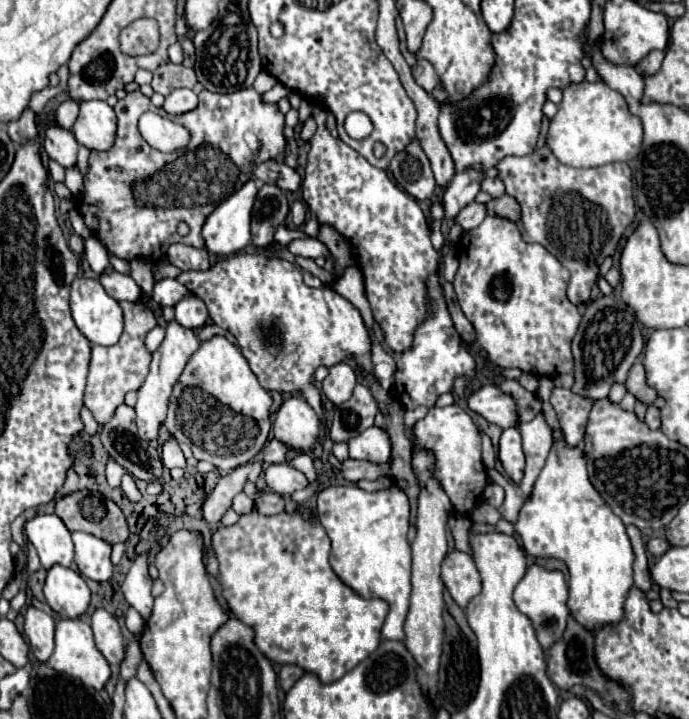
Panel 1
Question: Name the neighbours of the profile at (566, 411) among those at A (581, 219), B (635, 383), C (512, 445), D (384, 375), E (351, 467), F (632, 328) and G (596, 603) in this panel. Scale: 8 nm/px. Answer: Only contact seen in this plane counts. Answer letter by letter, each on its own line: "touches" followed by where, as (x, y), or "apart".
A: apart
B: apart
C: apart
D: apart
E: apart
F: touches (581, 395)
G: touches (568, 444)

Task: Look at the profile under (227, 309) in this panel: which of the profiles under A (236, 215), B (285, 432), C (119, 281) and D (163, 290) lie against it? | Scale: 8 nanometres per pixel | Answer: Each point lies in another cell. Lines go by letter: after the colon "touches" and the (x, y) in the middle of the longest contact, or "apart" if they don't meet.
A: touches (233, 254)
B: touches (312, 407)
C: apart
D: touches (184, 285)

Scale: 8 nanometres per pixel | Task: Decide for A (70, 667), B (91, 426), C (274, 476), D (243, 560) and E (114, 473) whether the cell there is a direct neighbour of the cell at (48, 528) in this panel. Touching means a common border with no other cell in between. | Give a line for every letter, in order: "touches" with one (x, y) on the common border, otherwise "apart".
A: apart
B: apart
C: apart
D: apart
E: apart

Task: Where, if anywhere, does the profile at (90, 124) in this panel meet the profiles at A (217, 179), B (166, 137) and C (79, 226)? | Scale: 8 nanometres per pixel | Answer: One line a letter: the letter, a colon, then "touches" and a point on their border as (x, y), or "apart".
A: touches (115, 134)
B: apart
C: apart

